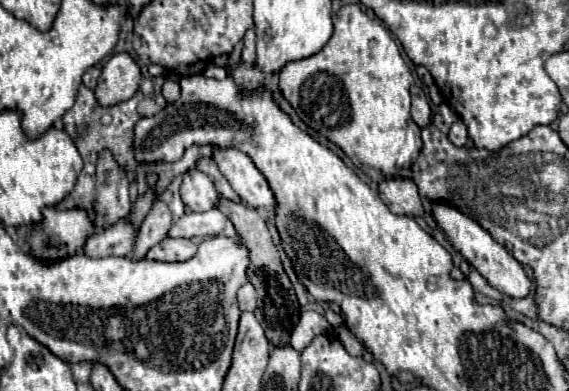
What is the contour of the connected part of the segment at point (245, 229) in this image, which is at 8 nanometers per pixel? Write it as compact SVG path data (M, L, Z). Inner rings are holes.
M220 198L216 208L220 212L224 212L232 220L240 244L248 250L248 256L250 256L248 282L256 288L256 294L258 294L258 310L256 310L256 314L258 314L258 318L262 322L266 338L270 340L272 346L288 344L292 328L296 326L296 322L300 318L300 306L298 306L294 288L292 288L292 284L290 284L290 280L288 280L288 276L286 276L286 272L282 268L278 250L276 250L276 246L274 246L274 242L270 238L266 222L258 216L258 212L254 208L250 208L248 204L242 204L242 202L232 202L232 200Z

